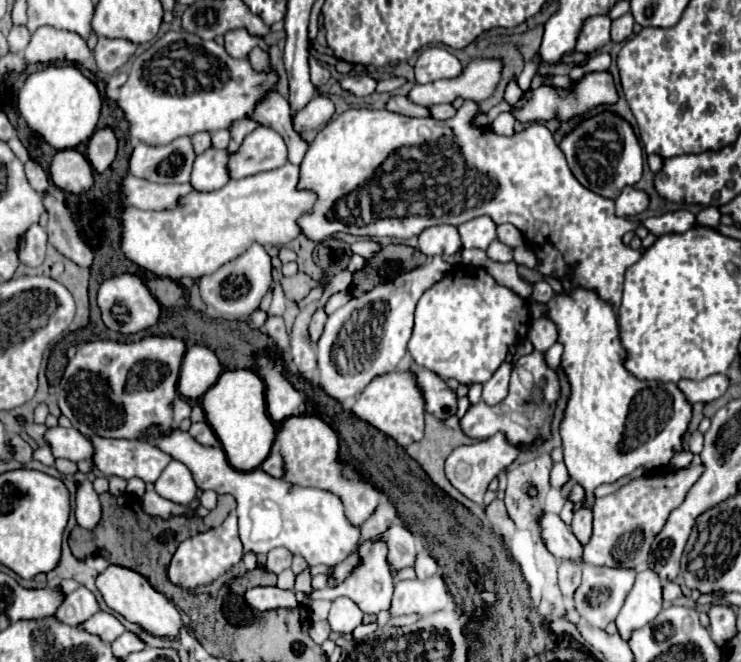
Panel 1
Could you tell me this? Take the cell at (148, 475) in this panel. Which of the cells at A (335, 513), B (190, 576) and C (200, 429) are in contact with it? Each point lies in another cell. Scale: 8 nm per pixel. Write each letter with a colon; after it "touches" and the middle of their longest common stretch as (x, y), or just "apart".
A: touches (161, 449)
B: apart
C: apart

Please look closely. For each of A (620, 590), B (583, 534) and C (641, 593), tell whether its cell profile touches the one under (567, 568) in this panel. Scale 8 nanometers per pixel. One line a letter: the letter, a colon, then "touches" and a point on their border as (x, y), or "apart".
A: touches (580, 583)
B: apart
C: apart

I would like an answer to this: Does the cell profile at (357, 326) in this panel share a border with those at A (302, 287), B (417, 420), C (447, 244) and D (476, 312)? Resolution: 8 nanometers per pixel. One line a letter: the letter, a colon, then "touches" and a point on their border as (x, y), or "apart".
A: apart
B: touches (367, 385)
C: touches (439, 255)
D: touches (420, 297)

